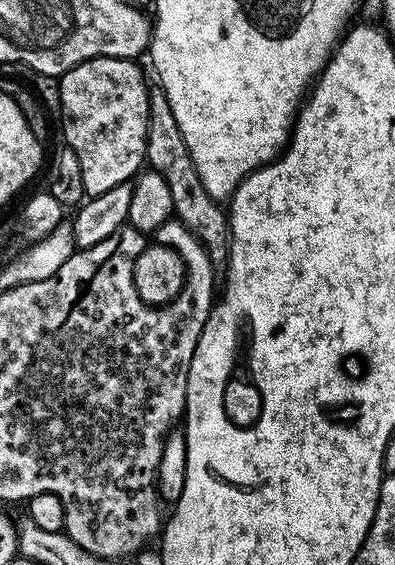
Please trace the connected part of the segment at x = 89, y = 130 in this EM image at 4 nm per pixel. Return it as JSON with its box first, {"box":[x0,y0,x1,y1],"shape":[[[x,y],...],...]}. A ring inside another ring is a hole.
{"box":[58,57,151,198],"shape":[[[94,57],[74,65],[58,78],[59,109],[63,112],[62,140],[81,163],[81,183],[88,198],[118,185],[126,185],[144,168],[147,156],[147,124],[151,114],[151,89],[134,60],[125,57]]]}

